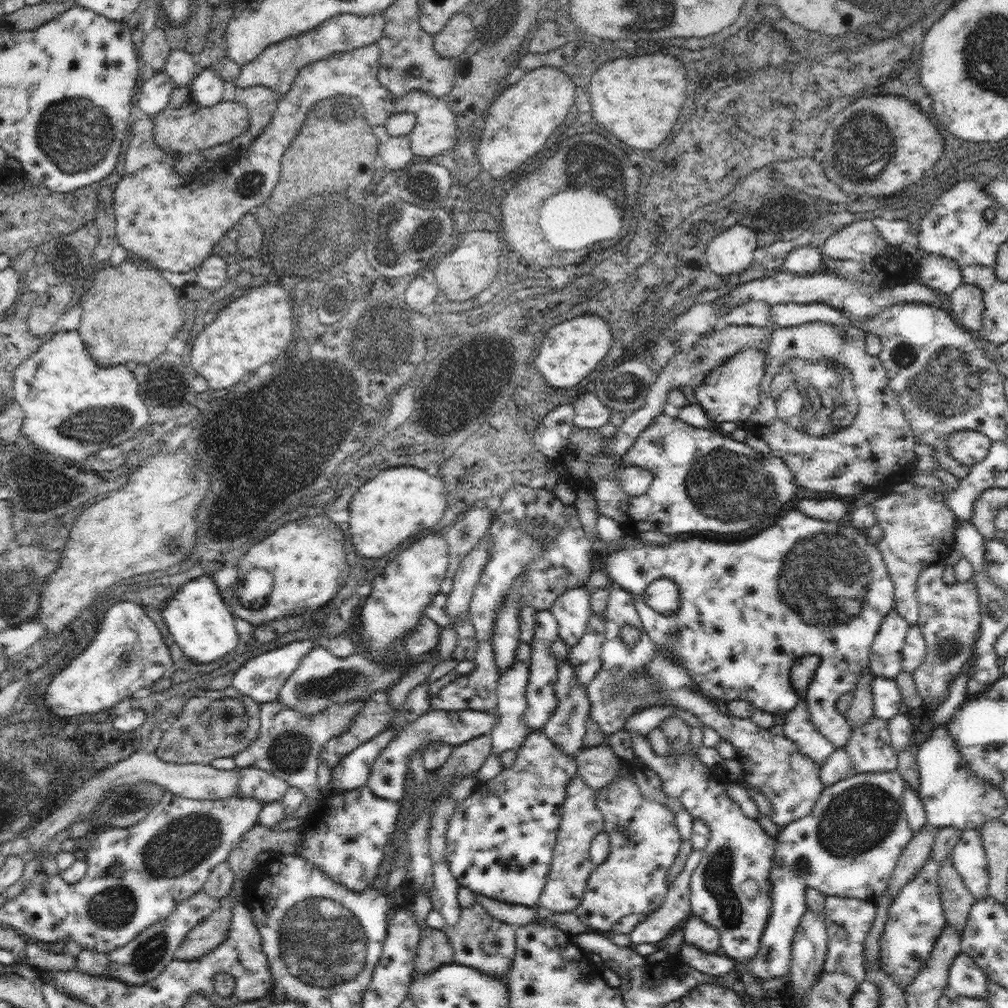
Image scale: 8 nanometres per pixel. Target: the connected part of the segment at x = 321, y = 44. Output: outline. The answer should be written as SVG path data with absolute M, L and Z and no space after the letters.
M348 13L332 16L331 19L320 23L318 27L308 32L288 37L266 47L252 62L241 67L239 78L233 82L238 89L262 85L285 95L291 89L296 75L303 66L341 52L376 43L382 36L384 26L385 20L381 14L358 16Z

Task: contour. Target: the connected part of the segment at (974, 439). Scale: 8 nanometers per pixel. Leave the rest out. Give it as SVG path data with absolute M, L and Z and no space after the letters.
M958 431L952 433L947 440L952 460L970 467L988 456L988 445L991 443L984 433L976 431Z

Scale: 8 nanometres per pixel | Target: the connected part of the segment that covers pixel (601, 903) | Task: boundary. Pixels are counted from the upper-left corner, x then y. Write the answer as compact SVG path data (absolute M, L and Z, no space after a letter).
M630 763L623 765L615 780L597 790L597 807L604 818L604 832L607 832L610 837L610 852L604 862L594 867L587 880L587 890L582 902L573 911L585 925L589 926L590 930L602 934L611 933L612 926L622 916L632 913L649 915L664 902L669 889L668 870L672 868L683 841L674 813L670 812L670 808L665 804L642 796L641 788L634 781L631 768Z

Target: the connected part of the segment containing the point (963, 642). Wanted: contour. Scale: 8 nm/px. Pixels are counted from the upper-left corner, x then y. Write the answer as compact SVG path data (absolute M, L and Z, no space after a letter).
M941 562L928 564L918 577L916 594L919 600L919 619L917 625L925 638L926 654L920 666L913 672L916 689L923 698L924 705L938 706L948 697L948 684L960 675L964 664L975 653L975 642L979 637L981 623L981 602L974 584L970 581L948 585L941 579L943 565Z

